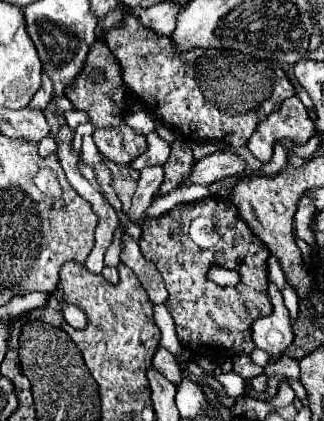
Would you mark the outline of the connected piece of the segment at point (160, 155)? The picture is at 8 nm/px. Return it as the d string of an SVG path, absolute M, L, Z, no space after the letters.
M156 132L148 134L146 136L146 142L148 142L148 148L144 154L136 156L136 160L130 162L130 168L134 170L142 170L144 166L154 166L154 164L166 164L168 156L170 156L170 144L164 142Z

